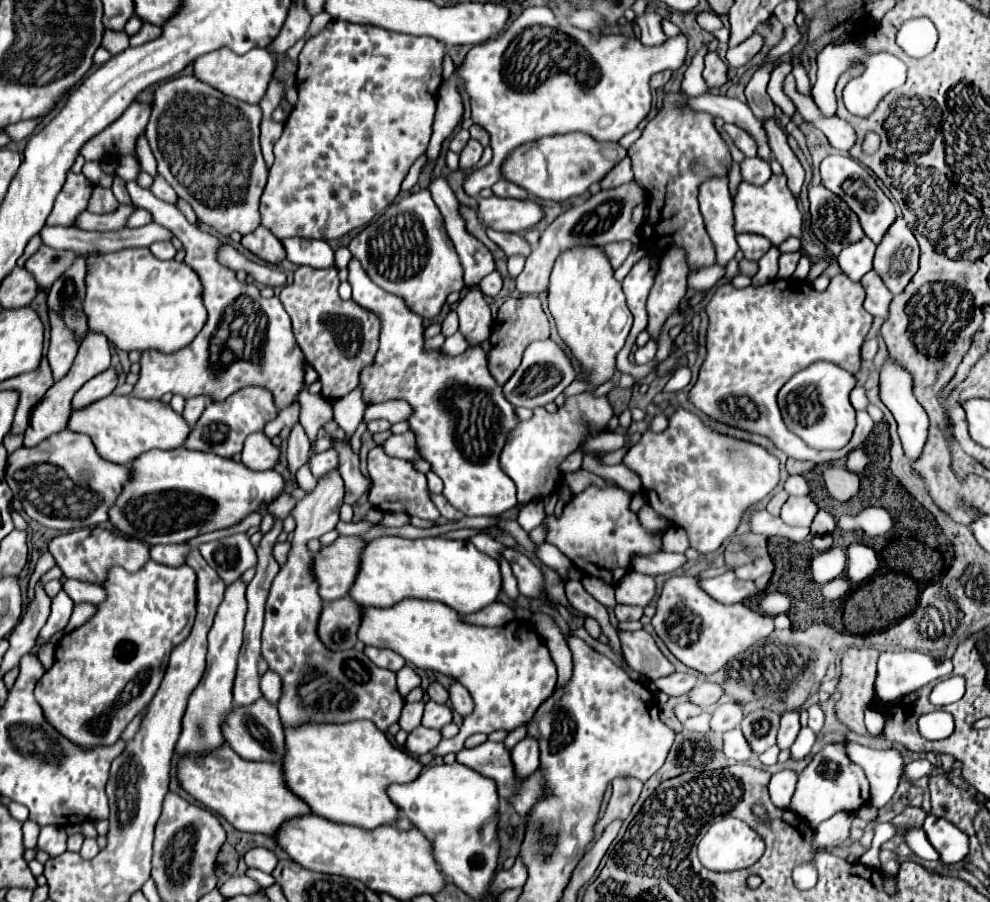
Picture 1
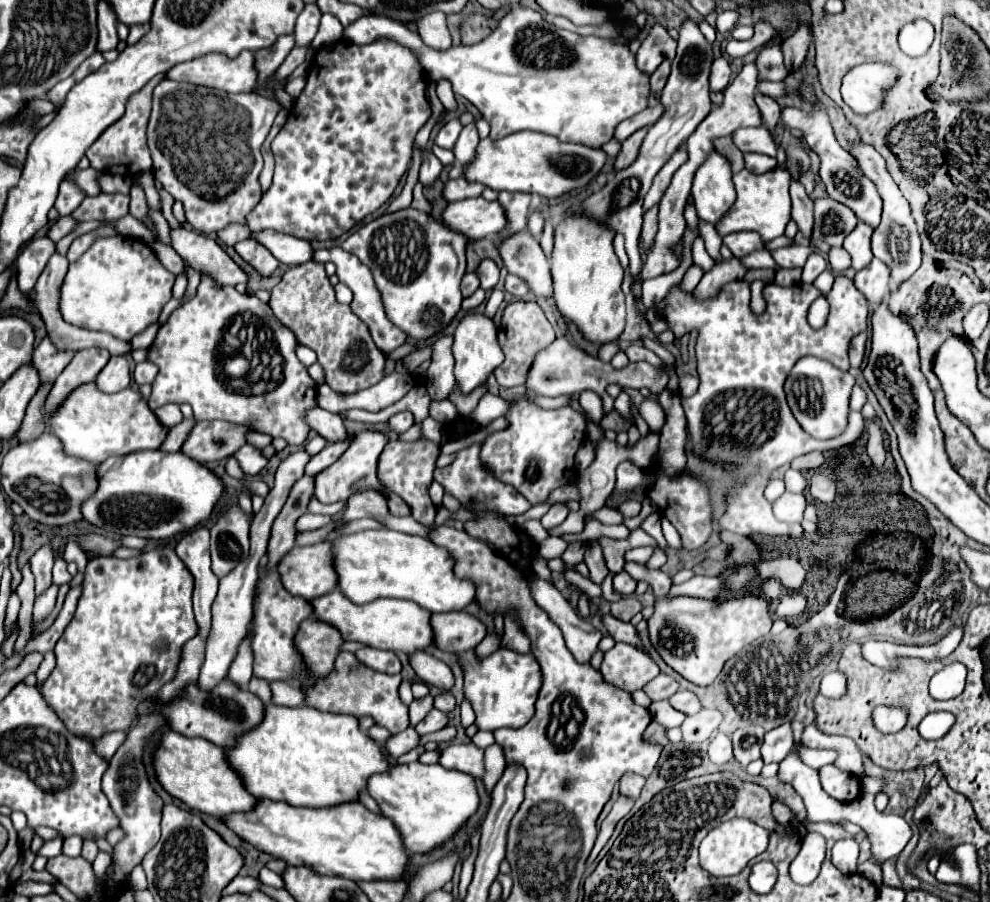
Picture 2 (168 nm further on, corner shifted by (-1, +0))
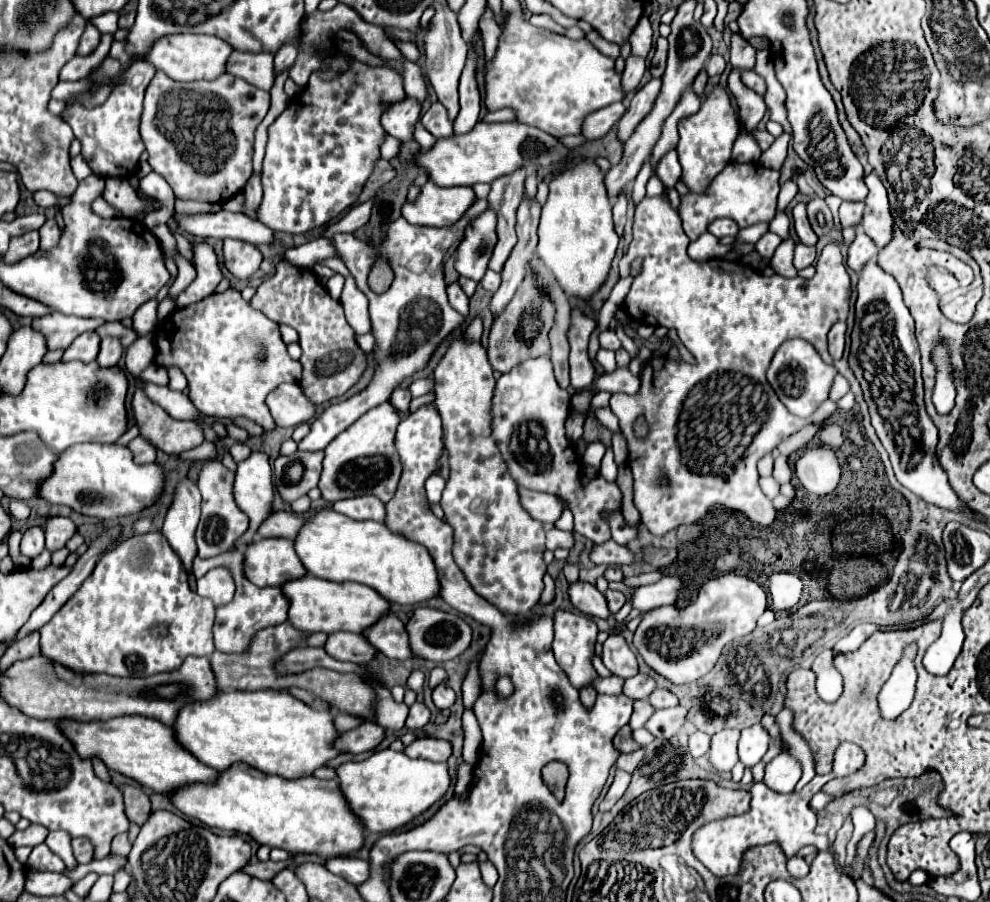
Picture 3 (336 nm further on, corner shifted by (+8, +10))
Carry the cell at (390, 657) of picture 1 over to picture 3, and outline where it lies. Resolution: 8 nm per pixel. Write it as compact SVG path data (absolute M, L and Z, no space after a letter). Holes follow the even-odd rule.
M330 633L324 643L324 651L338 661L350 661L356 665L368 663L376 653L374 647L358 633Z

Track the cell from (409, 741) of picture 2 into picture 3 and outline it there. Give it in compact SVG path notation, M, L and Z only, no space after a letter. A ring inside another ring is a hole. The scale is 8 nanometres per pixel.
M362 723L356 729L344 731L336 737L334 749L342 753L364 753L374 749L384 739L384 729L378 723Z

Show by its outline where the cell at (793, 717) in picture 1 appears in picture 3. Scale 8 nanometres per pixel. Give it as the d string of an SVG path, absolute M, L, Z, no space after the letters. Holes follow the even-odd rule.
M752 725L742 731L738 741L738 759L744 763L744 767L754 767L764 753L768 751L770 737L760 725Z

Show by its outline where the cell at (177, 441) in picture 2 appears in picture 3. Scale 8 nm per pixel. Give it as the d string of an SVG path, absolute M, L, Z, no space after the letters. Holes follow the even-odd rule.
M136 437L128 443L128 449L134 455L134 463L144 465L144 463L152 463L156 459L156 449L154 445L150 445L148 441L142 441L142 437Z

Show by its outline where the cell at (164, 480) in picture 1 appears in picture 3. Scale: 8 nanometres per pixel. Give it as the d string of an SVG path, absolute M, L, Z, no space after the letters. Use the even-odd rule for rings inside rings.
M78 443L58 455L54 469L42 483L38 483L38 497L54 505L66 505L82 515L96 519L116 519L138 513L150 505L164 485L164 471L160 465L134 465L132 453L122 445L94 445Z

